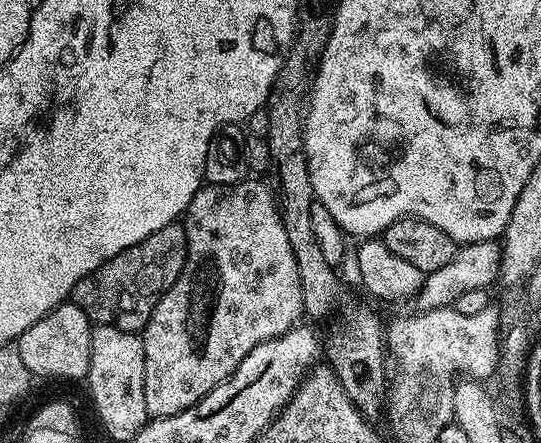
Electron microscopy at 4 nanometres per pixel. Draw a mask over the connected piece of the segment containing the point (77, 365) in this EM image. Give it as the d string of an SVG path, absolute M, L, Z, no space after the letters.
M67 300L54 310L48 311L32 328L28 328L16 340L20 357L30 369L31 375L38 378L82 378L90 372L90 349L92 336L90 317L72 300Z

